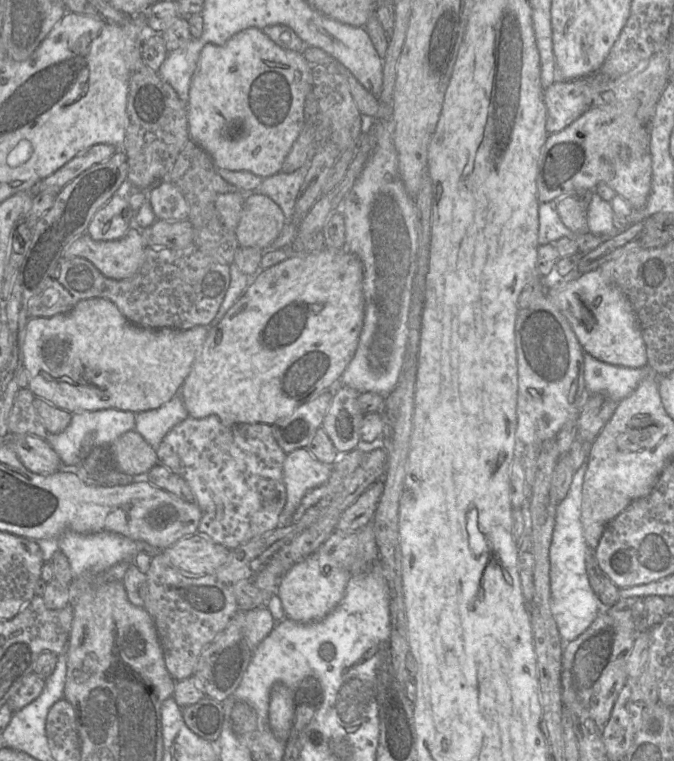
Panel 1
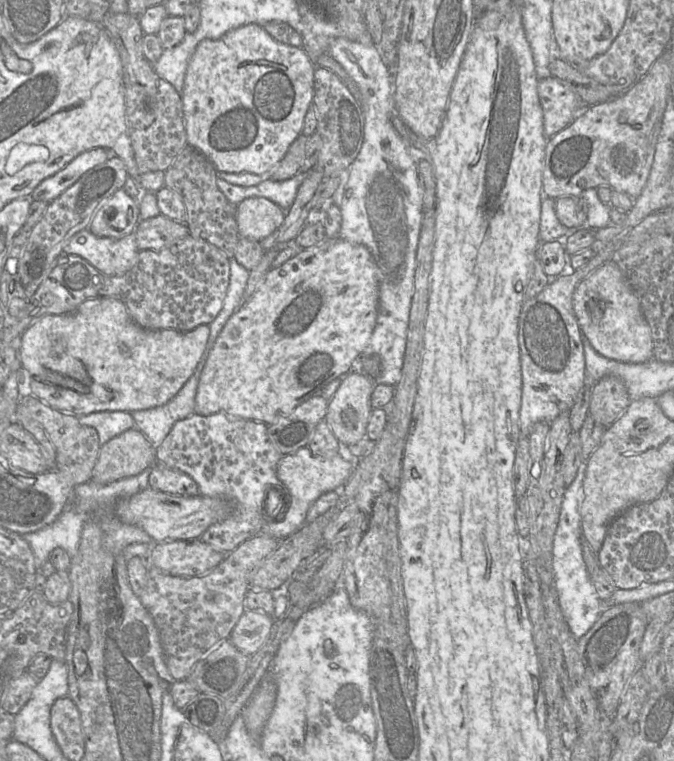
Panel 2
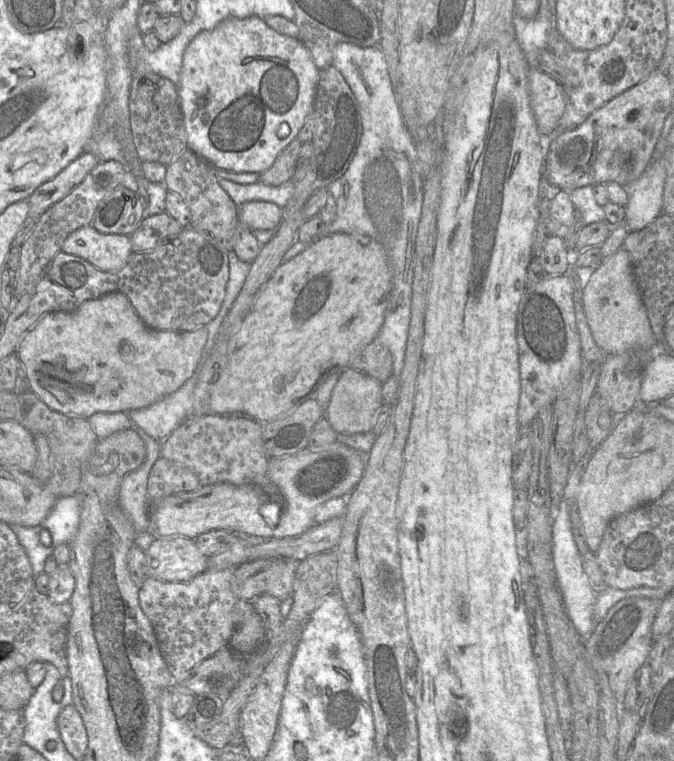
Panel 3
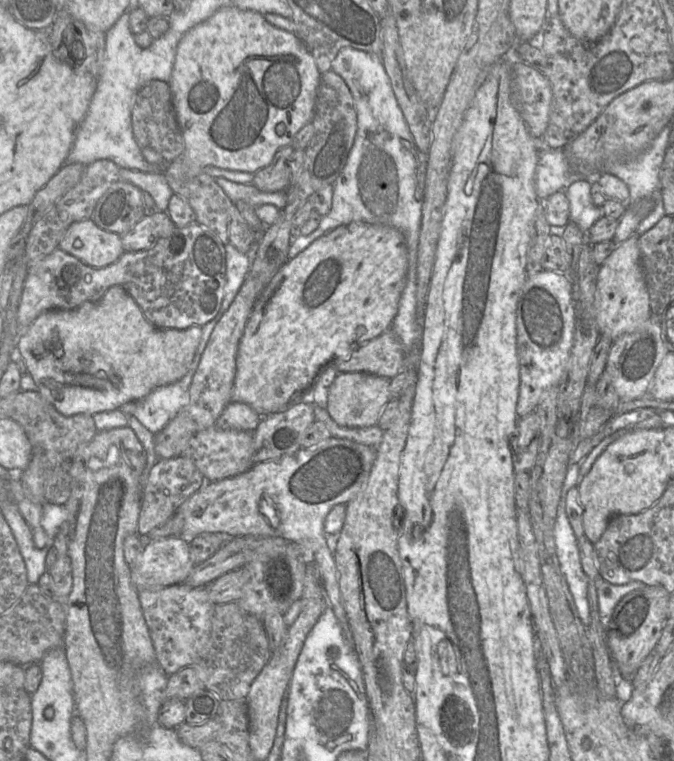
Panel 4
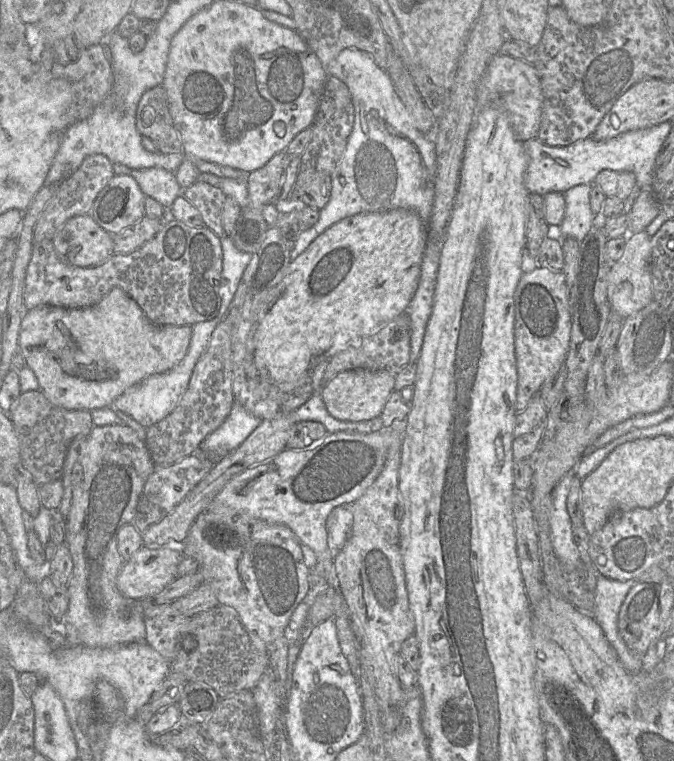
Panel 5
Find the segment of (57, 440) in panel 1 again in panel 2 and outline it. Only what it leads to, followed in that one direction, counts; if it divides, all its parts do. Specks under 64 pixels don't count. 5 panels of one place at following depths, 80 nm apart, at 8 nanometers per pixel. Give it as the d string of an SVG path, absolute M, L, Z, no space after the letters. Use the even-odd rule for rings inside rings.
M101 411L78 417L79 423L93 427L99 436L100 447L112 438L135 427L131 413L126 411Z

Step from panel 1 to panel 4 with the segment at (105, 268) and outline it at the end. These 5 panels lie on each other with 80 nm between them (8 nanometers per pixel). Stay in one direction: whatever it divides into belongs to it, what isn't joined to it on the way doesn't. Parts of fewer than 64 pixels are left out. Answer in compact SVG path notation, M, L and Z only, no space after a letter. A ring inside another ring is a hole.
M92 219L72 223L58 248L94 268L106 267L124 253L121 235L101 229Z

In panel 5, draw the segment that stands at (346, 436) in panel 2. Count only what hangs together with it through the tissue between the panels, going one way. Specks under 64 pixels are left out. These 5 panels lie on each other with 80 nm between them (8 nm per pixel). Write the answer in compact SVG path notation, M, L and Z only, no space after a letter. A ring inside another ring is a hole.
M353 369L340 372L321 391L330 415L341 421L359 422L379 417L395 391L395 375L385 371Z

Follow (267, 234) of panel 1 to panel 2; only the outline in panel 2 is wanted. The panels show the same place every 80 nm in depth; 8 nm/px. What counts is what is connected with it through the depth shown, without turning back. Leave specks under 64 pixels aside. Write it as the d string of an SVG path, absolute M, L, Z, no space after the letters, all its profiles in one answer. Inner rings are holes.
M250 197L236 206L236 223L240 237L260 242L283 223L286 213L263 197Z

